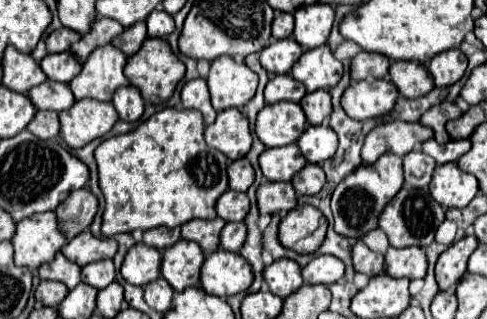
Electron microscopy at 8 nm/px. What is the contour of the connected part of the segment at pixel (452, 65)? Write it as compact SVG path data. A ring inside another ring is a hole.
M450 49L450 51L444 51L442 55L436 55L430 61L428 71L434 77L436 87L450 87L458 79L462 79L466 67L468 67L466 55L460 49Z

